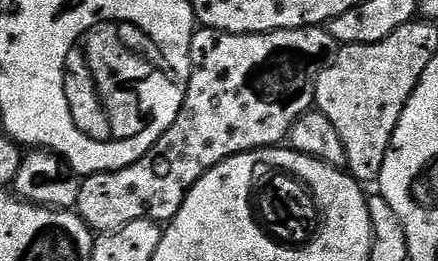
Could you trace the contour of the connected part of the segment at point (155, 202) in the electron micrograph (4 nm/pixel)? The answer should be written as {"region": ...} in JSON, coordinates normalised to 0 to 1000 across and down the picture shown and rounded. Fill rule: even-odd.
{"region":[[[687,100],[674,115],[623,115],[610,130],[532,130],[509,115],[445,111],[434,172],[434,318],[406,456],[292,644],[235,667],[199,667],[185,686],[174,816],[208,885],[224,897],[265,889],[283,858],[322,835],[377,858],[411,812],[429,736],[493,628],[568,575],[635,567],[662,525],[667,475],[717,406],[726,280],[763,218],[767,165],[751,111]]]}

